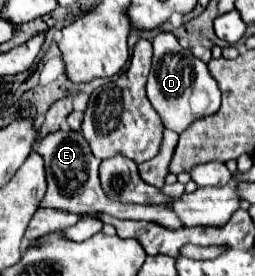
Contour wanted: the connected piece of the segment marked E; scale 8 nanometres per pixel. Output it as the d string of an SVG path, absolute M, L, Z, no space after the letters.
M55 131L45 135L35 149L45 159L45 173L47 173L47 193L41 201L41 207L55 207L55 209L69 209L77 213L107 213L117 219L141 219L141 221L157 221L165 229L179 229L181 221L171 209L157 207L157 205L123 205L119 201L109 201L99 185L99 159L93 157L89 143L79 131Z

